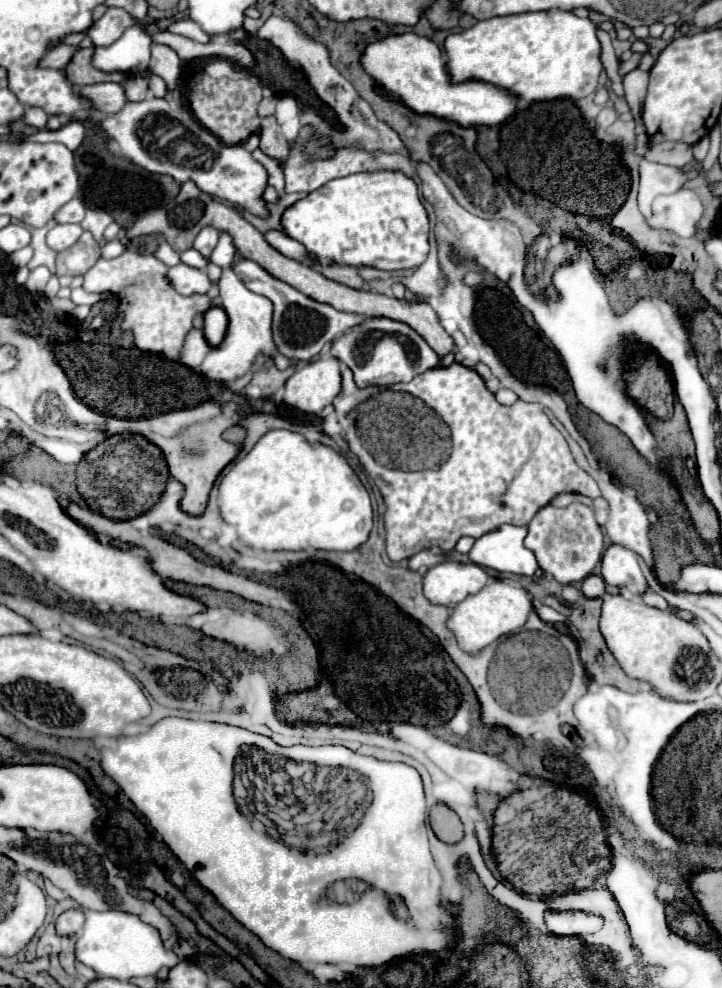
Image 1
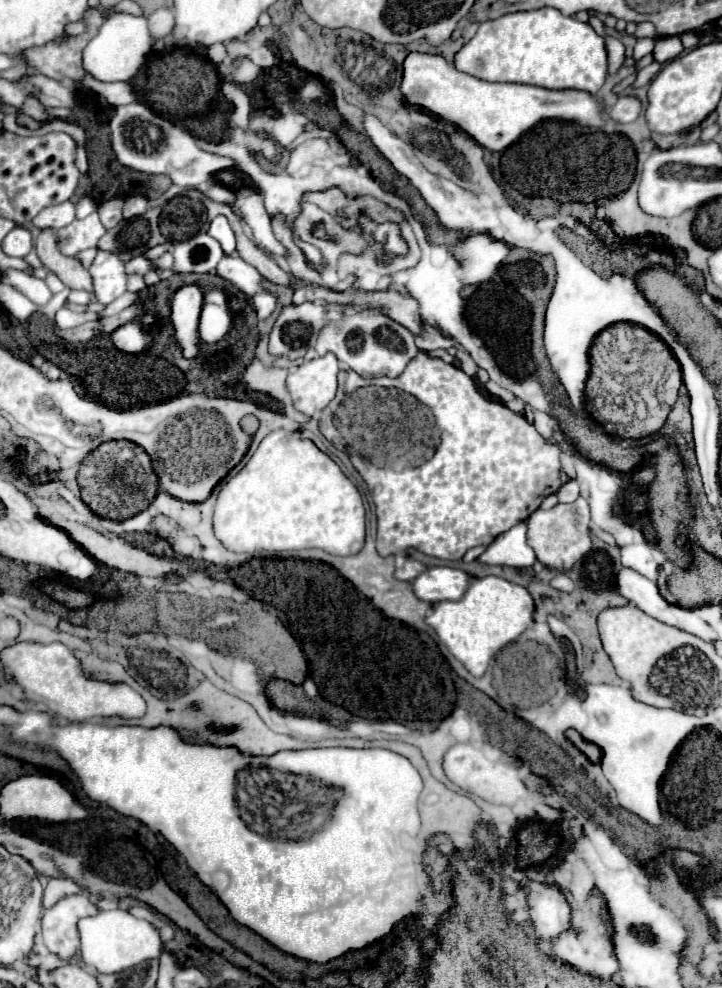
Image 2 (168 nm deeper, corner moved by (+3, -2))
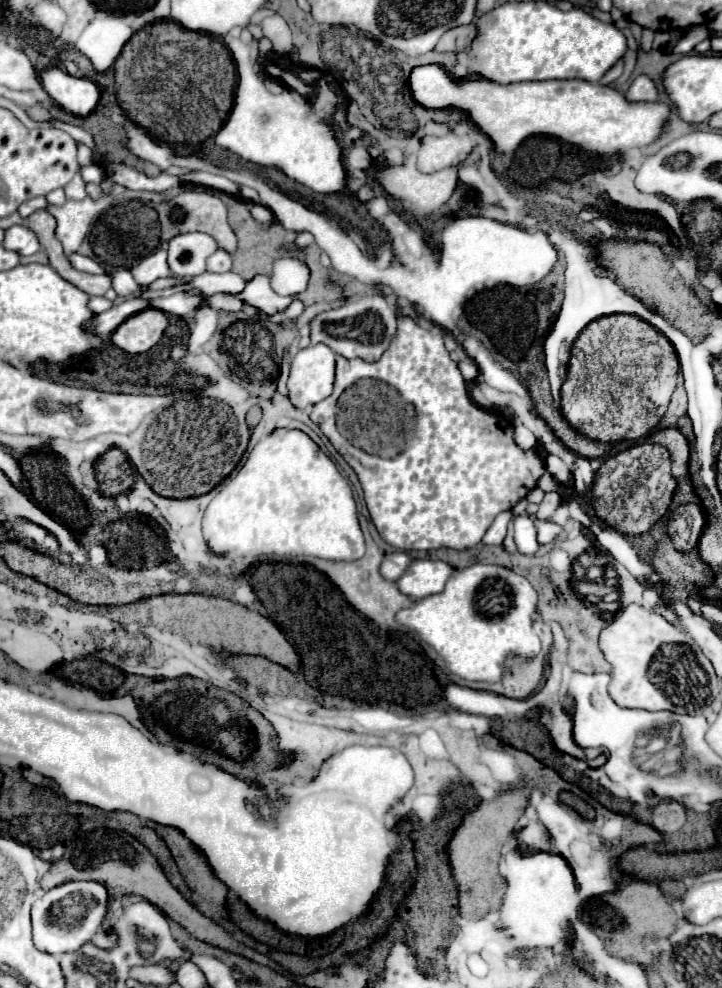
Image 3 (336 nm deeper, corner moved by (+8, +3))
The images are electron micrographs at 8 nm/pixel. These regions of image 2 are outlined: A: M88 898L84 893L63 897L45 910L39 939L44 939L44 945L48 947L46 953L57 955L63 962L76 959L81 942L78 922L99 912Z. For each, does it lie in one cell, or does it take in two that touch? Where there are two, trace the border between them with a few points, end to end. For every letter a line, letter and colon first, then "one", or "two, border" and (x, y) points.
A: one

